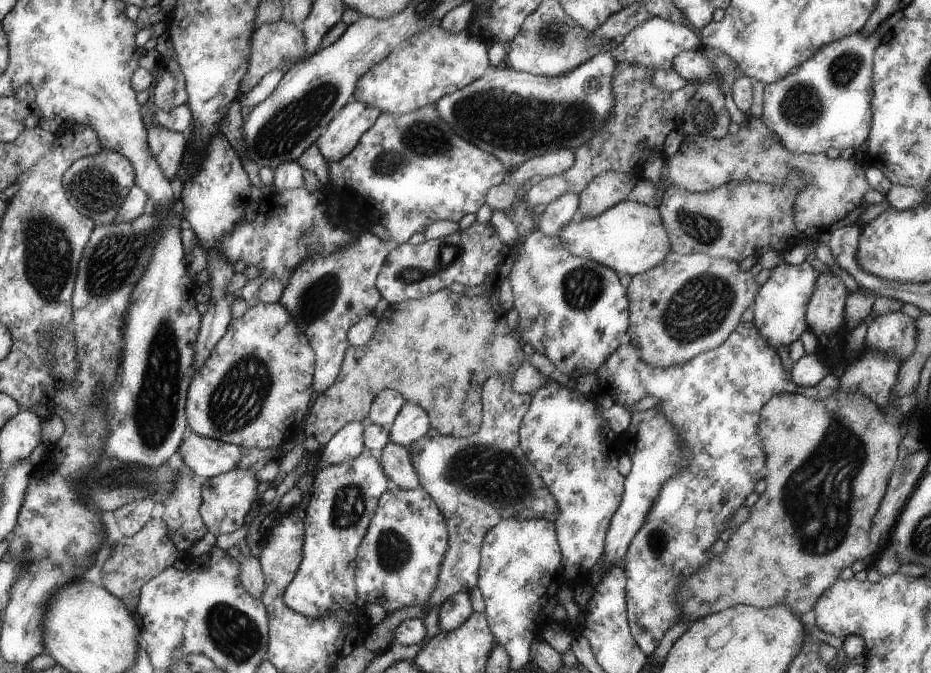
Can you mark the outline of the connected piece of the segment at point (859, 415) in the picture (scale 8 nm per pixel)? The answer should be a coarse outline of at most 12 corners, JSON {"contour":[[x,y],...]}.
{"contour":[[842,388],[761,412],[766,491],[678,591],[801,616],[872,554],[904,434]]}

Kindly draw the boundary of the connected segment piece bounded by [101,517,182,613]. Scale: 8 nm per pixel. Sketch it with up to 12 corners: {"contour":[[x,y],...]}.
{"contour":[[162,517],[117,535],[103,587],[136,612],[141,588],[182,557]]}

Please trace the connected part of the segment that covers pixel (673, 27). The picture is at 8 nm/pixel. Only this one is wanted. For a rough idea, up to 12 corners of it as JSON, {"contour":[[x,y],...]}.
{"contour":[[660,17],[638,25],[612,51],[617,62],[670,69],[700,48],[697,32]]}

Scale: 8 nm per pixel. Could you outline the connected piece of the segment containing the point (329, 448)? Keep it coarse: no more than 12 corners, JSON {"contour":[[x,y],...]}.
{"contour":[[363,421],[346,424],[321,450],[337,465],[364,450]]}

